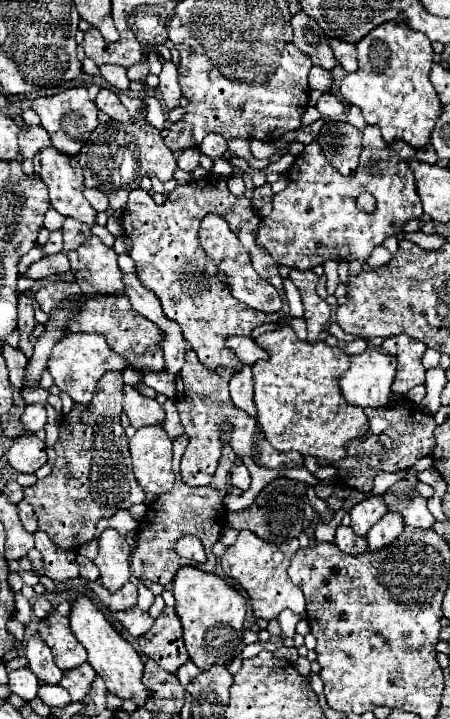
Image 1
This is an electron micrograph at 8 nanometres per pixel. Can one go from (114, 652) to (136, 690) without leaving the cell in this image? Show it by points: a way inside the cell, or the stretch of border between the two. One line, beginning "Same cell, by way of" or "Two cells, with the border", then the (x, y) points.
Same cell, by way of (126, 670)

